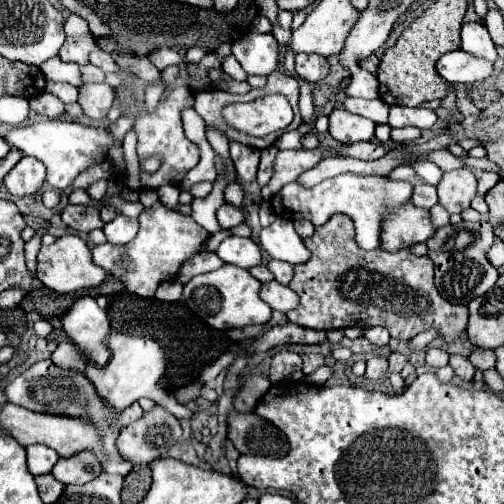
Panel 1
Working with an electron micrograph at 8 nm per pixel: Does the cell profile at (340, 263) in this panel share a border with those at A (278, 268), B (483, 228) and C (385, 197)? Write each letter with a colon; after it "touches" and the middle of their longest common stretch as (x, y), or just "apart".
A: touches (293, 274)
B: touches (437, 288)
C: touches (354, 230)

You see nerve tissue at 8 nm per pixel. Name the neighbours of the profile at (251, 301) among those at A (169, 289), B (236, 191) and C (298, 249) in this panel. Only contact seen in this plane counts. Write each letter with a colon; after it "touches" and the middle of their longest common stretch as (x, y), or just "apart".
A: touches (182, 292)
B: apart
C: apart

